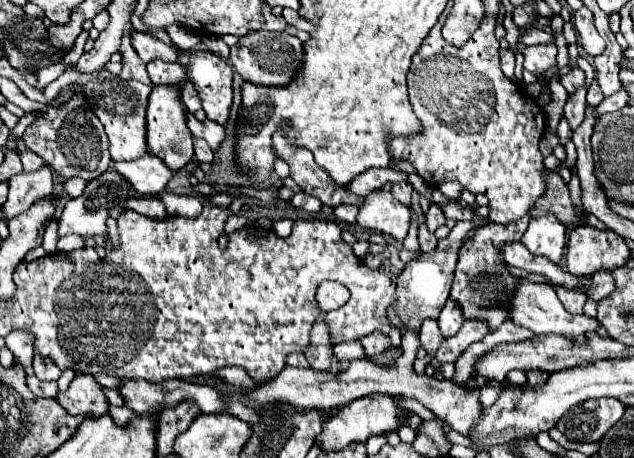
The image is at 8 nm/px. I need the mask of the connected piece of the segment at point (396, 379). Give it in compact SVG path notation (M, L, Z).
M406 331L402 335L402 355L394 363L394 367L378 367L370 359L356 359L348 365L344 373L332 375L332 373L320 373L316 369L294 369L284 367L280 375L276 375L272 381L262 383L258 389L250 391L250 397L258 401L260 405L268 407L272 403L288 403L296 409L330 409L348 405L354 399L368 397L372 393L386 393L386 395L406 395L418 399L422 405L426 405L436 417L444 419L452 429L456 429L462 435L468 435L468 429L472 427L472 421L480 417L482 405L478 401L478 391L468 391L466 387L458 387L452 381L438 381L428 375L416 375L414 361L420 347L419 332Z

